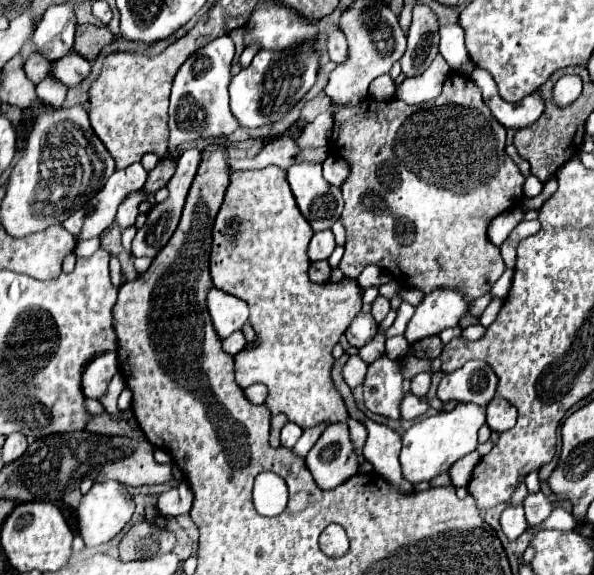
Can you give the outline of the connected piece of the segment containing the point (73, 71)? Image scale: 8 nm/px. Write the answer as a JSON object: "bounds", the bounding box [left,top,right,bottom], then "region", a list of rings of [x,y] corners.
{"bounds":[49,51,91,87],"region":[[[69,51],[67,55],[63,55],[61,59],[55,59],[51,61],[51,69],[49,69],[49,75],[63,81],[65,85],[73,87],[73,85],[79,85],[81,79],[91,71],[91,65],[87,59],[83,59],[79,53],[75,51]]]}

